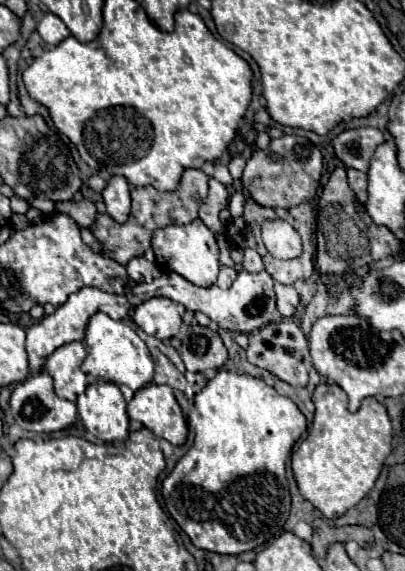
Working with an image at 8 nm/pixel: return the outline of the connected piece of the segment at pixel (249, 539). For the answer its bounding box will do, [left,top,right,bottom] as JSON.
[162,370,308,554]

